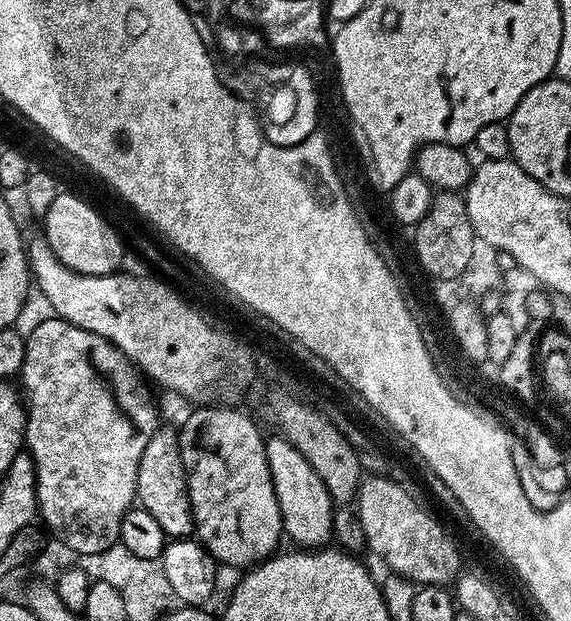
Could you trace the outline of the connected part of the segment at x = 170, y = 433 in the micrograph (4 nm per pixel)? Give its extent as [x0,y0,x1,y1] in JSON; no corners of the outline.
[136,427,194,539]

